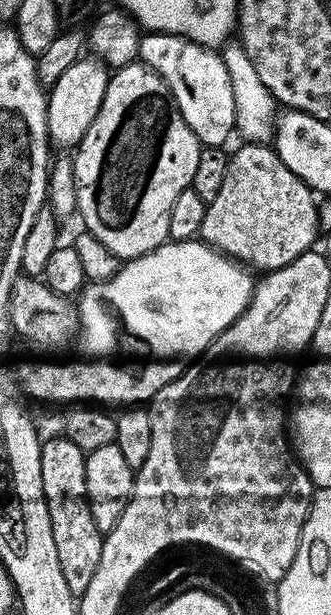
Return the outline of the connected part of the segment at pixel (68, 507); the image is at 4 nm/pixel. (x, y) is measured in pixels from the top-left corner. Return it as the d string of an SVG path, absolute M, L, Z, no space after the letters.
M66 437L46 438L41 445L43 493L47 513L51 513L51 533L55 537L55 549L59 552L59 569L63 569L63 578L77 597L87 589L87 585L91 585L91 577L95 577L95 569L99 569L105 544L87 501L85 456L86 452Z

